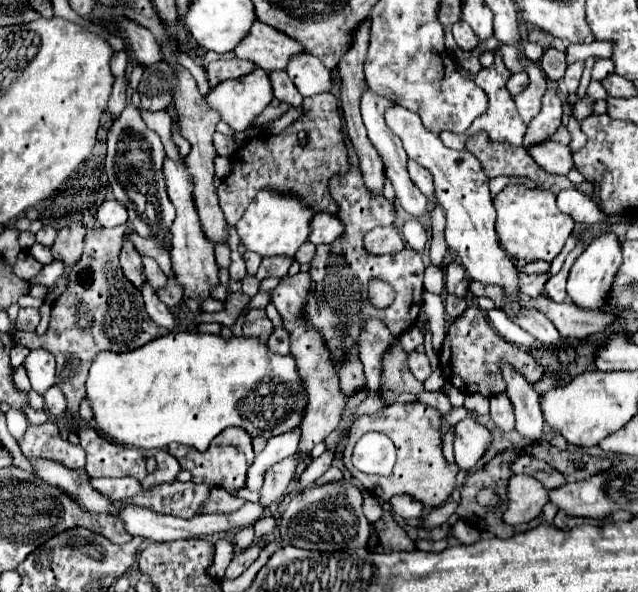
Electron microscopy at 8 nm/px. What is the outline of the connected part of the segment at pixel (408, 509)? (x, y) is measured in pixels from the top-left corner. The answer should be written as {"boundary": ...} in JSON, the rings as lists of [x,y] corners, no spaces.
{"boundary":[[[394,495],[390,501],[390,511],[402,519],[420,519],[424,505],[408,495]]]}

